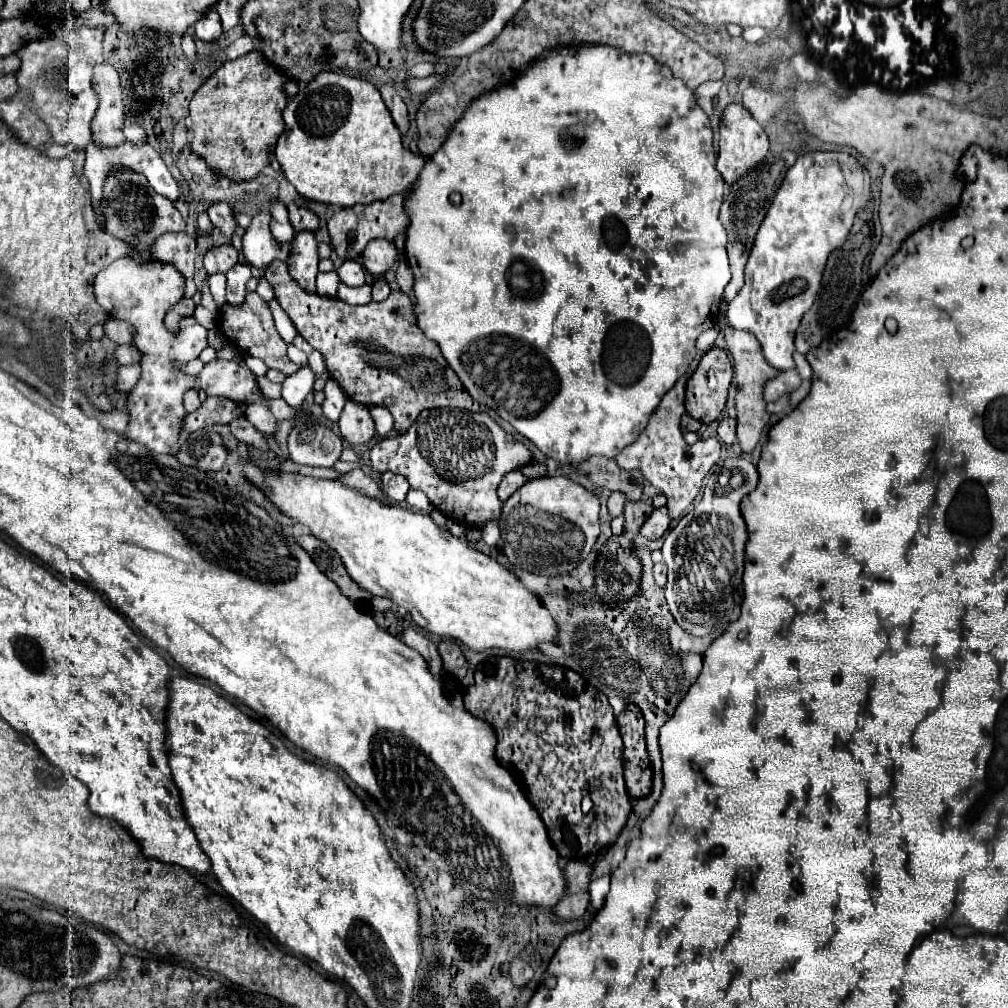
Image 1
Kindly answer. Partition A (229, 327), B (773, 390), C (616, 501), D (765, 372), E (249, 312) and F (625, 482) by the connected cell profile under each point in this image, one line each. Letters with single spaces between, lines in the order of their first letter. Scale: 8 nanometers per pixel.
A E
B
C
D
F

